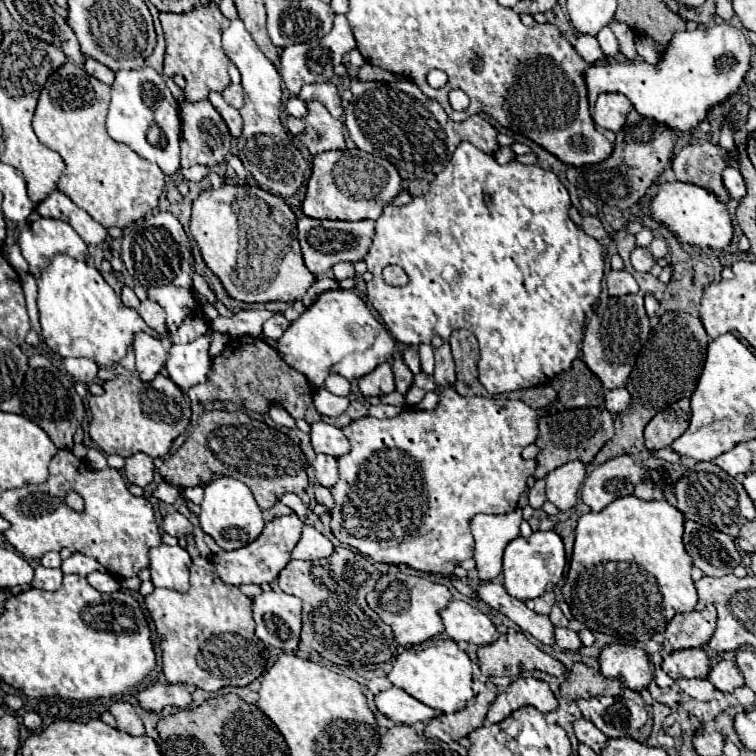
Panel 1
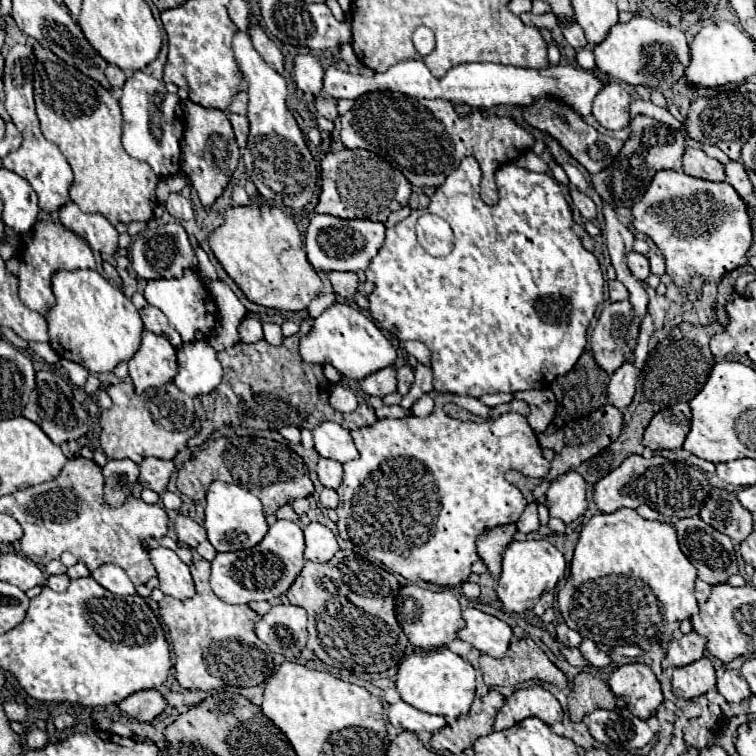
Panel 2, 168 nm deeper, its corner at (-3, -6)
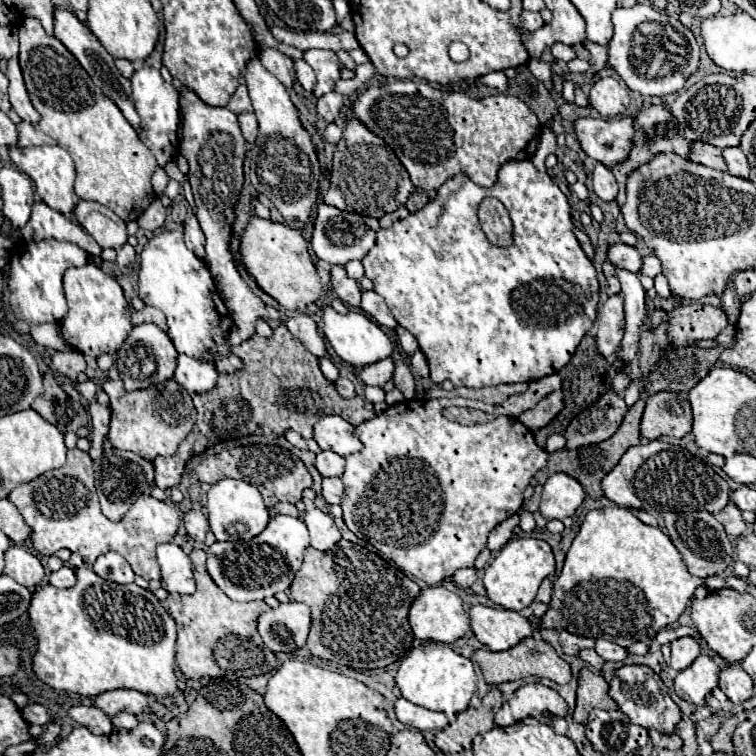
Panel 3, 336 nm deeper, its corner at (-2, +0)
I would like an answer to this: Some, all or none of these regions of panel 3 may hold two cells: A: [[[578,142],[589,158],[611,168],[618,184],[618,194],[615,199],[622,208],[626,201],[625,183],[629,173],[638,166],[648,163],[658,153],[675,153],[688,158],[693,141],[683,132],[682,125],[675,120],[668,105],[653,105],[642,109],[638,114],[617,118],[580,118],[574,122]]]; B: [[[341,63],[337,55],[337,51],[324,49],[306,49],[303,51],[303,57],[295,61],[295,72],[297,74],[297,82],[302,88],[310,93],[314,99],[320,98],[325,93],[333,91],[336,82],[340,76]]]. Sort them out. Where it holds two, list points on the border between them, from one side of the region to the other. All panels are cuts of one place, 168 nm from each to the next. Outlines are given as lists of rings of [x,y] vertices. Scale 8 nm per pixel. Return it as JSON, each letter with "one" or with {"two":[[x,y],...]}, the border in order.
{"A":{"two":[[635,116],[632,147],[625,159],[611,168]]},"B":{"two":[[301,57],[311,68],[316,79],[311,93]]}}

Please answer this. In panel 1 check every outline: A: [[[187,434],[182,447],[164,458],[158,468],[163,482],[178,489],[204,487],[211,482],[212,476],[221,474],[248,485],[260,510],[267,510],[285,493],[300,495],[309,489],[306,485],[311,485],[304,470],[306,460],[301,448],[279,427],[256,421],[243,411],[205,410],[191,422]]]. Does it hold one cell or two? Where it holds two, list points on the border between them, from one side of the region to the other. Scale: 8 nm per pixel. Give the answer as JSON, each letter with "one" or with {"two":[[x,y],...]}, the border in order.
{"A":"one"}

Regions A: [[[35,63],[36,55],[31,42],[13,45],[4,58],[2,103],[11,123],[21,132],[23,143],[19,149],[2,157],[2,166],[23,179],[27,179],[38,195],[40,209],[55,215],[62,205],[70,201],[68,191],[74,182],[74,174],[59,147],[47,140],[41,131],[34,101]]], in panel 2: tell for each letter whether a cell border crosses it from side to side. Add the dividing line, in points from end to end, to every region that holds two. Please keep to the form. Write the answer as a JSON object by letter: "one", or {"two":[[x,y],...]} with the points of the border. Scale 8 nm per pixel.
{"A":"one"}

